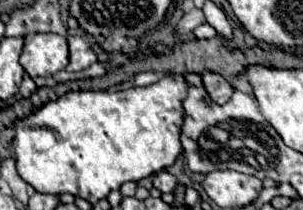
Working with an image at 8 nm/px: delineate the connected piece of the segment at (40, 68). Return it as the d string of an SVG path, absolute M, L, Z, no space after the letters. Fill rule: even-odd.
M34 33L26 37L20 65L34 77L50 77L68 65L68 43L66 37L56 33Z

